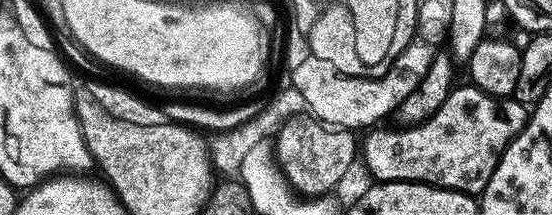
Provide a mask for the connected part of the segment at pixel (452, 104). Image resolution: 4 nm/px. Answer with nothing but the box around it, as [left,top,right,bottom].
[361,83,529,195]

